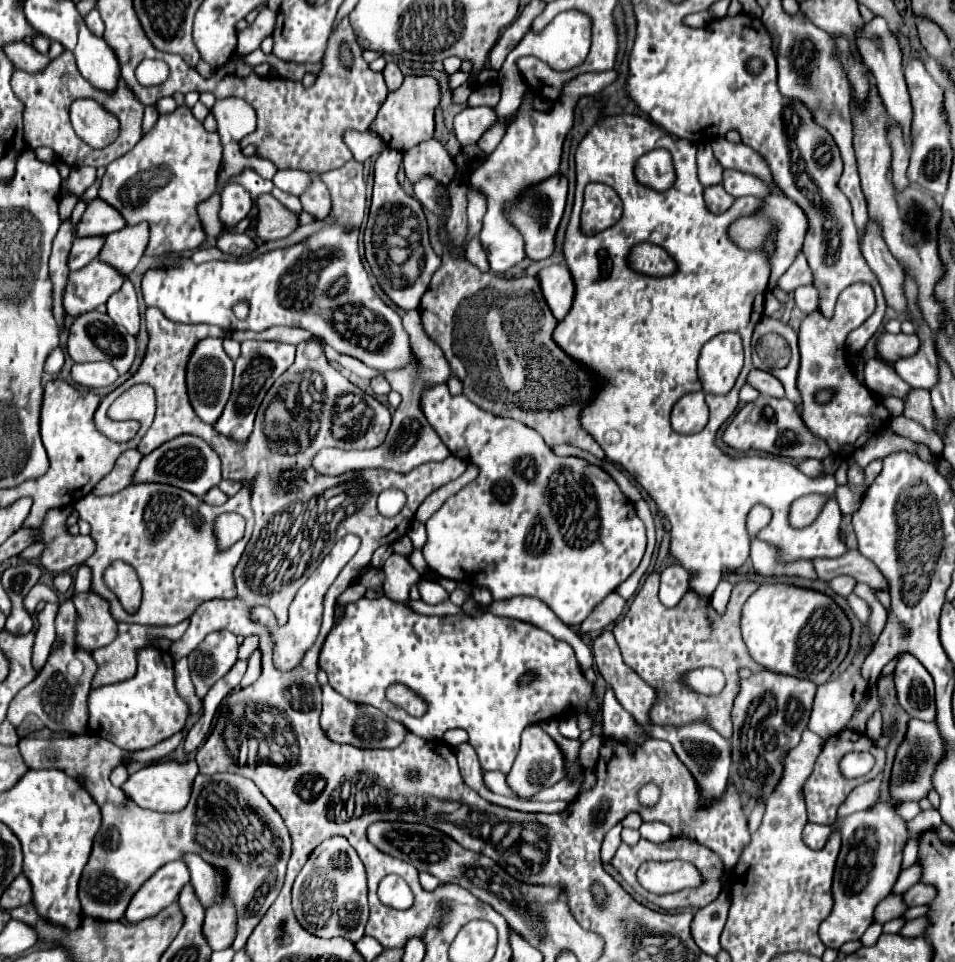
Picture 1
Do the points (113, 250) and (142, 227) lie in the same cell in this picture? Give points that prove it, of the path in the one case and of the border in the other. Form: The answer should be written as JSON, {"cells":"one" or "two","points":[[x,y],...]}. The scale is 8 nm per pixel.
{"cells":"one","points":[[128,243]]}

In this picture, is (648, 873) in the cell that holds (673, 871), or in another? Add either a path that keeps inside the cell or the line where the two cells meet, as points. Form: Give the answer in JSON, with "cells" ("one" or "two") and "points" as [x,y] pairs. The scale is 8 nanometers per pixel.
{"cells":"one","points":[[664,870]]}

